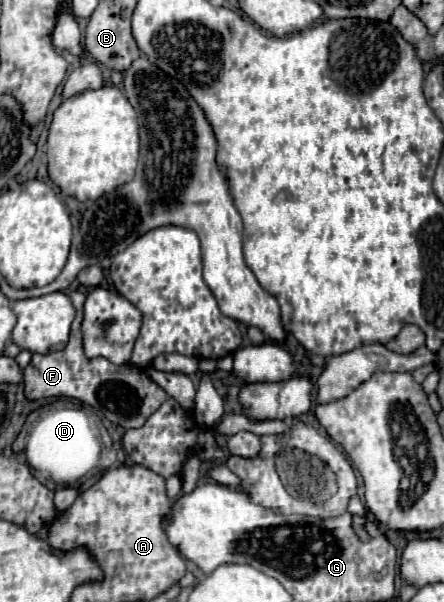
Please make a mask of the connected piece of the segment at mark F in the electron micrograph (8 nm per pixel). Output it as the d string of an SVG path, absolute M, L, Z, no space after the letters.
M74 291L70 295L76 307L76 319L72 323L72 333L66 349L54 351L48 355L34 353L28 367L24 369L24 395L28 401L48 399L48 397L72 397L82 403L92 405L94 409L102 411L108 421L120 425L124 429L140 427L144 421L168 399L168 393L150 379L146 369L140 369L132 363L114 365L104 357L88 359L82 347L82 315L84 315L84 293Z

